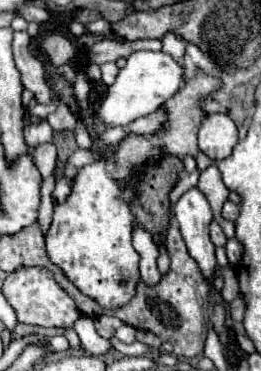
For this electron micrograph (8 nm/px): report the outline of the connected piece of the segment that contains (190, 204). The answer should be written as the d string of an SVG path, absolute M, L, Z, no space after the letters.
M199 188L187 190L173 206L173 214L181 226L183 240L191 258L199 264L205 278L211 282L215 260L215 246L209 240L209 224L213 220L209 202Z

